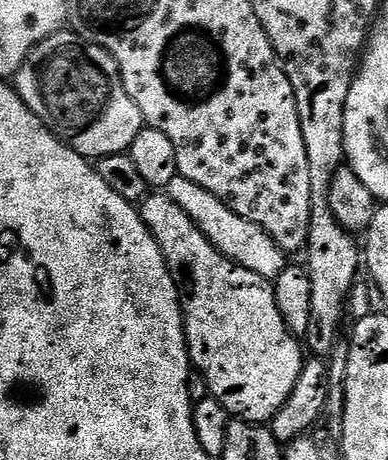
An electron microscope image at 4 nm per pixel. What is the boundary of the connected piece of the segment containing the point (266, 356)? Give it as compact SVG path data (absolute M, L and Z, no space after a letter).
M148 194L142 200L141 214L165 257L167 268L179 285L187 348L194 370L203 374L208 392L219 399L232 416L249 423L266 424L274 419L281 405L289 401L289 393L293 393L293 385L297 385L297 377L301 377L305 362L304 344L292 335L277 309L274 286L223 255L171 195Z

